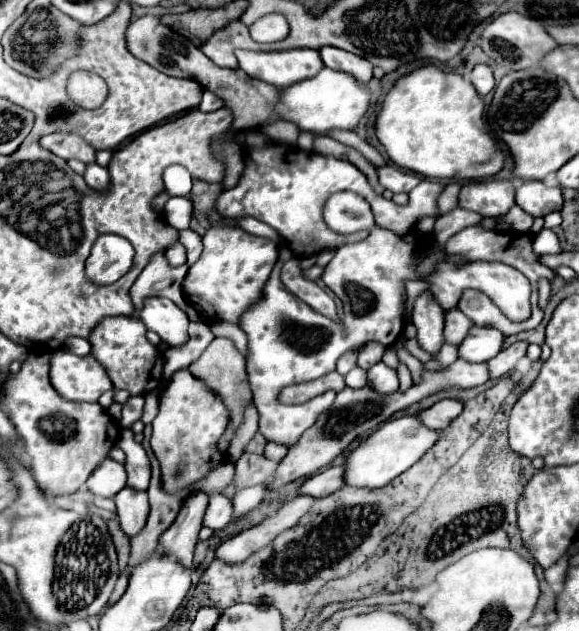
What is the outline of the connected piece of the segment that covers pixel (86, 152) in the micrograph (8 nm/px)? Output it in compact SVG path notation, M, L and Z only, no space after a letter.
M50 134L50 136L44 136L44 138L40 138L40 146L50 150L52 154L64 158L64 160L76 158L84 164L96 162L96 150L92 146L88 146L76 134Z

